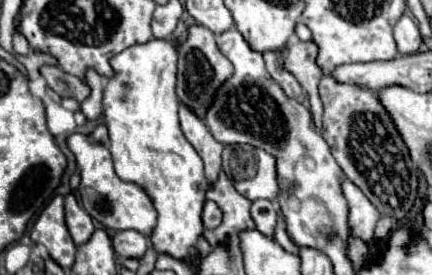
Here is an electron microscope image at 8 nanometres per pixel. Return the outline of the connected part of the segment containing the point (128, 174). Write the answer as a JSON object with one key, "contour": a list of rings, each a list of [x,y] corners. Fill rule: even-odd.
{"contour":[[[152,38],[146,44],[134,44],[128,50],[110,58],[114,70],[112,78],[104,88],[104,124],[110,134],[110,152],[114,158],[116,174],[126,180],[140,184],[158,210],[158,222],[150,236],[156,252],[166,252],[174,258],[194,256],[194,244],[202,234],[200,210],[206,200],[208,180],[204,176],[202,158],[196,154],[192,144],[184,138],[178,122],[178,98],[176,98],[176,60],[178,60],[178,40],[176,38]]]}

